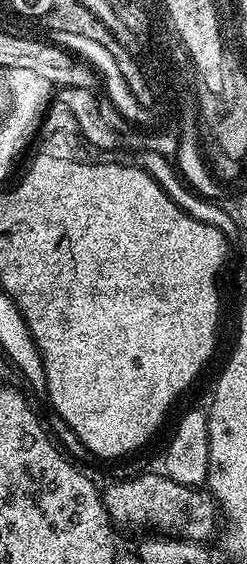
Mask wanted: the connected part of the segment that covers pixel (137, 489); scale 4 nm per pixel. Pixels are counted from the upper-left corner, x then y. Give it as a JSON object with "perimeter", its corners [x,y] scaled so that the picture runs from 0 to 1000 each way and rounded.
{"perimeter":[[[660,837],[567,840],[555,848],[417,863],[413,881],[437,920],[474,934],[555,933],[567,940],[599,938],[583,941],[684,954],[749,954],[757,961],[798,965],[826,965],[870,940],[879,945],[895,917],[891,899],[838,867],[741,862],[688,851]]]}

